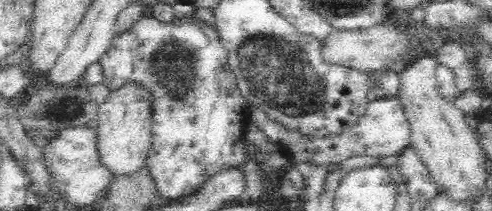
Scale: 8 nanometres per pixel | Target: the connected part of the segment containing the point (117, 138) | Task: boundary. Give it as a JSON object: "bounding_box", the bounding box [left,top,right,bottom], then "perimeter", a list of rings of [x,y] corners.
{"bounding_box":[95,81,153,174],"perimeter":[[[127,81],[119,89],[111,90],[105,102],[99,104],[95,126],[98,154],[111,173],[131,174],[145,165],[152,146],[153,105],[150,89],[136,81]]]}

